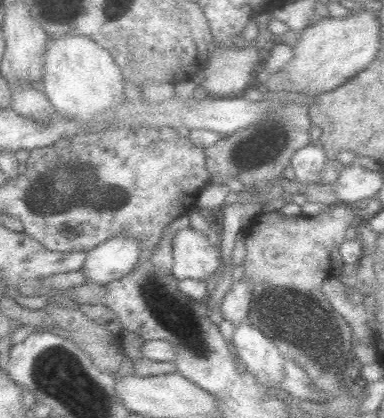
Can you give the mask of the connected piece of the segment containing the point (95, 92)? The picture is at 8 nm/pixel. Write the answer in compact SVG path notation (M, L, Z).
M62 36L48 44L46 64L44 64L44 92L58 114L84 122L96 118L124 100L122 92L124 76L114 64L108 50L98 46L86 36Z

